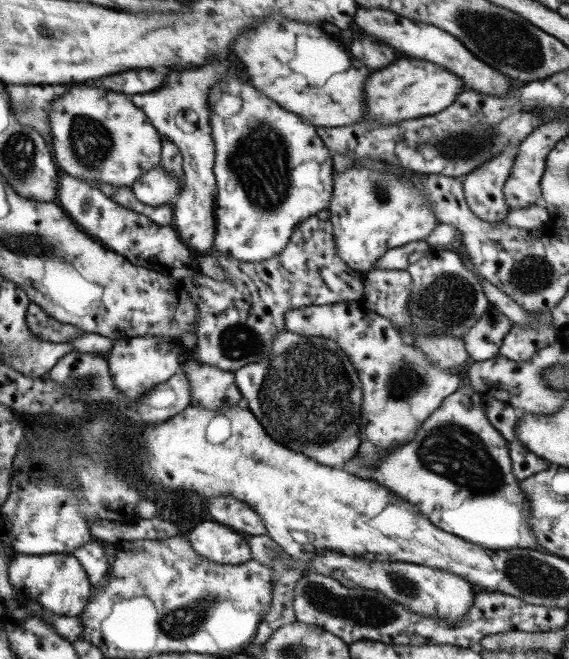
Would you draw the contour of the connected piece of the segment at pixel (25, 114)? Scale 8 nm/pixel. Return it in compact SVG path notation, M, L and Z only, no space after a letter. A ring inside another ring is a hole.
M4 85L7 96L9 98L10 113L15 117L17 124L21 126L30 126L34 128L41 136L44 144L47 145L49 152L52 152L52 138L50 133L50 122L48 121L48 110L51 101L60 97L61 91L69 89L71 85Z

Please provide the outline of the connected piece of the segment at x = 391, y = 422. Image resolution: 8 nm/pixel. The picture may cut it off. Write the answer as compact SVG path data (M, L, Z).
M362 299L290 309L285 313L283 324L288 332L303 337L331 339L347 354L347 361L357 371L361 383L361 442L367 442L377 450L389 452L411 441L421 423L445 397L459 388L462 381L456 372L433 367L415 345L407 346L402 342L393 324L368 310Z

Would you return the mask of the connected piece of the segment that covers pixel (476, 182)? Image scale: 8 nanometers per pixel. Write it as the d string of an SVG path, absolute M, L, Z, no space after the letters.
M508 145L475 167L470 173L461 176L462 193L468 209L479 220L487 222L502 221L508 213L502 186L509 176L517 149Z

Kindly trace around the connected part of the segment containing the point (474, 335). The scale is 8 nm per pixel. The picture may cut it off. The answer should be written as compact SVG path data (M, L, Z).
M489 305L477 322L461 337L469 358L473 361L485 361L496 357L501 341L512 326L509 318Z

